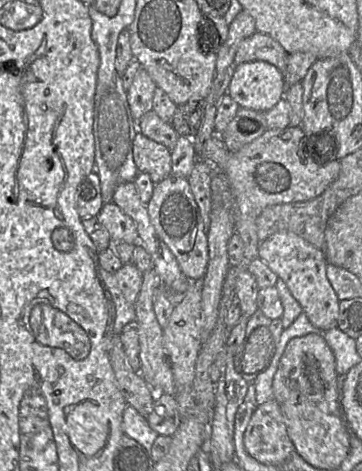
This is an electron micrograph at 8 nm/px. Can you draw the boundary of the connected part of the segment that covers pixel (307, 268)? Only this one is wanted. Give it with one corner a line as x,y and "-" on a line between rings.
278,232
260,242
257,257
265,262
267,266
286,284
288,290
298,301
303,313
306,314
312,325
322,330
336,327
340,300
326,276
326,266
328,261
323,250
318,249
313,244
292,232

